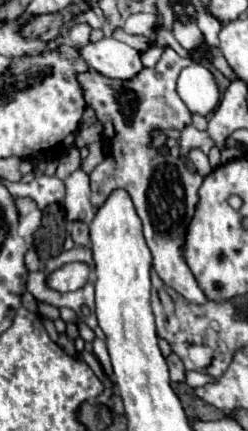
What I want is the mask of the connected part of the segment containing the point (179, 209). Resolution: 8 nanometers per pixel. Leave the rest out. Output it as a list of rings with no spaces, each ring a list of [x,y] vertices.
[[[167,48],[155,68],[143,68],[131,80],[107,78],[99,72],[83,72],[77,74],[77,82],[83,90],[87,106],[95,110],[97,120],[103,124],[103,136],[111,136],[105,160],[97,164],[89,174],[91,202],[95,206],[101,206],[111,190],[127,190],[143,222],[145,240],[153,254],[153,268],[159,278],[169,288],[179,292],[185,300],[203,304],[205,294],[199,290],[195,276],[183,260],[187,222],[195,212],[195,202],[199,200],[197,190],[203,178],[189,168],[185,158],[161,154],[151,146],[151,134],[155,130],[183,130],[187,124],[191,124],[191,112],[187,110],[187,106],[183,106],[183,102],[179,102],[179,96],[175,94],[179,70],[189,64],[189,58],[181,58],[173,48]]]

